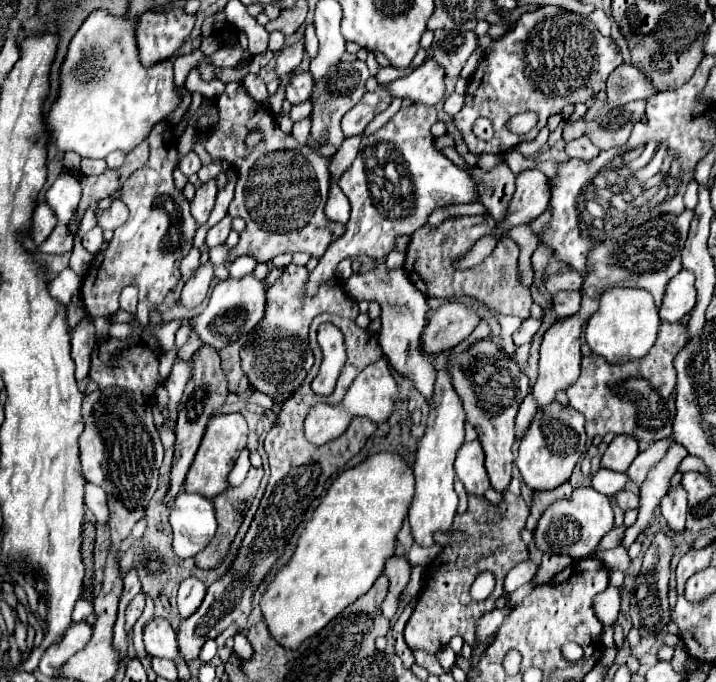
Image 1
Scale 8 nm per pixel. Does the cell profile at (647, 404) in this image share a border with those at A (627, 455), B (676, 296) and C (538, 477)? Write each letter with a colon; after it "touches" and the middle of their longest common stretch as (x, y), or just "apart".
A: touches (629, 435)
B: touches (670, 321)
C: touches (583, 417)

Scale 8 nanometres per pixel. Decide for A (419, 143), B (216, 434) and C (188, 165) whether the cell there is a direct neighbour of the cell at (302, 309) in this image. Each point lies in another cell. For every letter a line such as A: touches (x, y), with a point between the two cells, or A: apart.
A: touches (317, 290)
B: apart
C: apart

